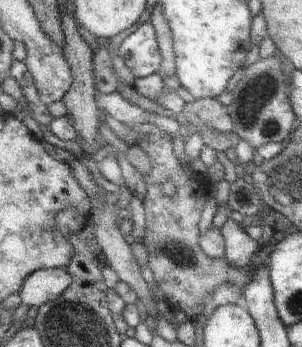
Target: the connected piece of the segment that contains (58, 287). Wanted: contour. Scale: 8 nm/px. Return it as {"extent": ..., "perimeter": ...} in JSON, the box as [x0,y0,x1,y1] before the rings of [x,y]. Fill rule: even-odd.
{"extent":[18,268,72,308],"perimeter":[[[65,268],[38,269],[26,278],[18,293],[28,306],[40,308],[56,300],[71,285],[72,279]]]}

